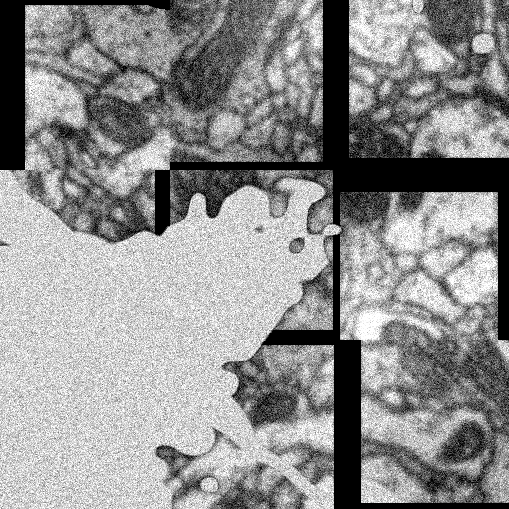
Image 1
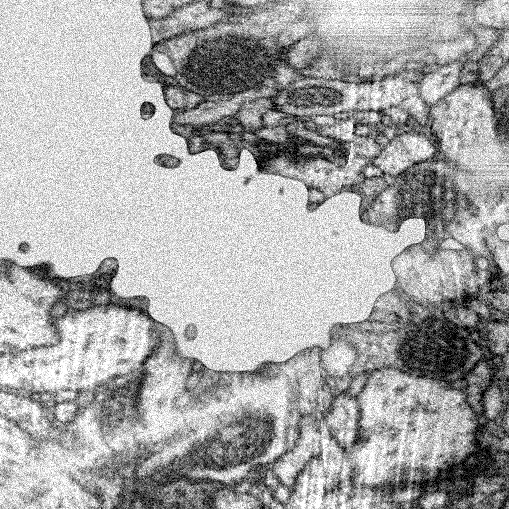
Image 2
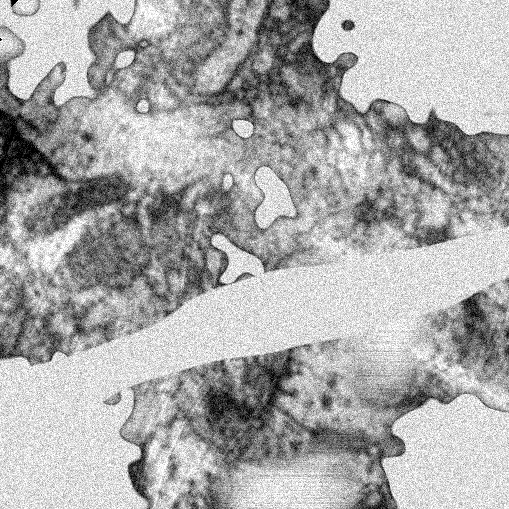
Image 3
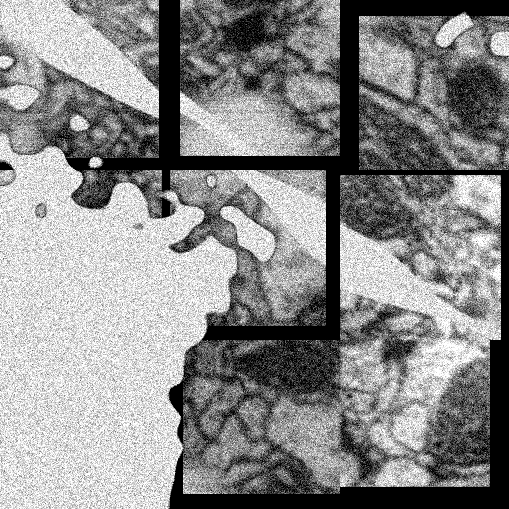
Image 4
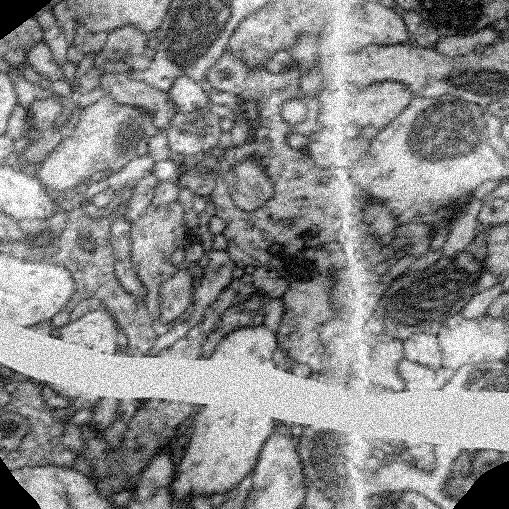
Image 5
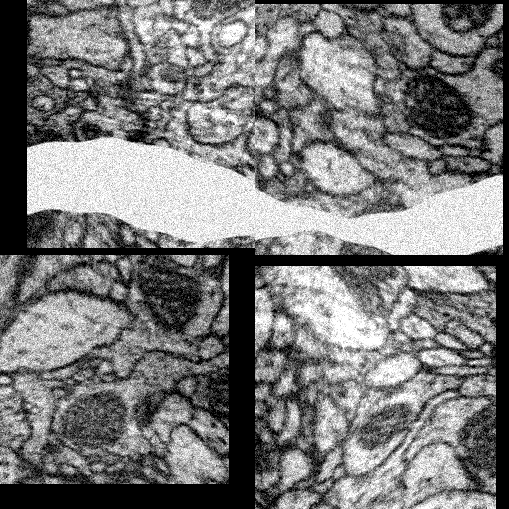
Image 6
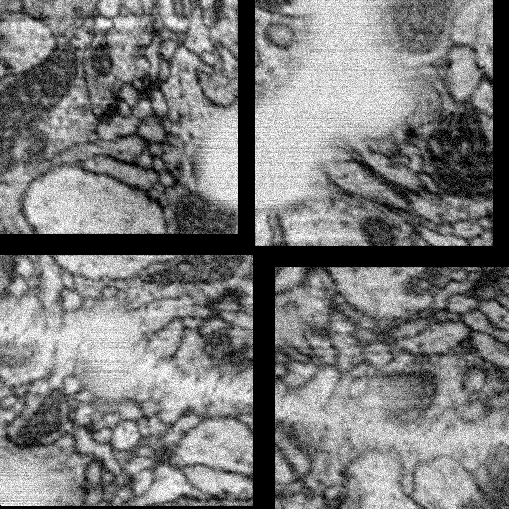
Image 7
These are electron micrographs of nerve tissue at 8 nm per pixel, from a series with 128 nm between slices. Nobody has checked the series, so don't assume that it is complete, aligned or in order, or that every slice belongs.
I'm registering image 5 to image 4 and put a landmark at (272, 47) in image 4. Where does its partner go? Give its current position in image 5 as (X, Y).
(313, 113)

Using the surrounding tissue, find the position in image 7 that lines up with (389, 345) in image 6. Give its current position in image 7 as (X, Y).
(430, 320)

